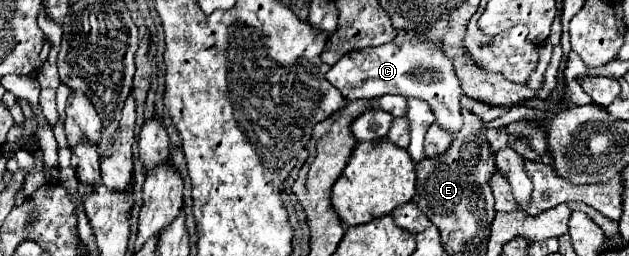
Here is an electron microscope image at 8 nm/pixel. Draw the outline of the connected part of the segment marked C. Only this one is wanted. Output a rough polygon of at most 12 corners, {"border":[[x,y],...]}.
{"border":[[441,42],[355,50],[325,76],[345,100],[425,100],[463,126],[461,80]]}

